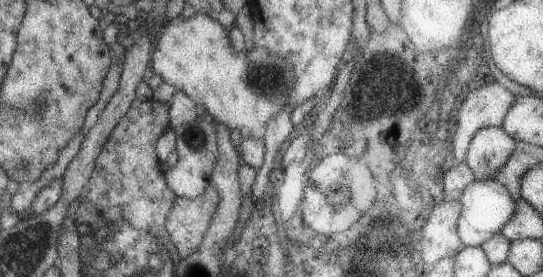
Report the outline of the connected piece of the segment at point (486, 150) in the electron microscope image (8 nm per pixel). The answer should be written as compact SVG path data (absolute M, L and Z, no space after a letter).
M485 127L477 131L467 147L465 163L473 171L475 181L491 179L513 155L515 139L501 127Z

